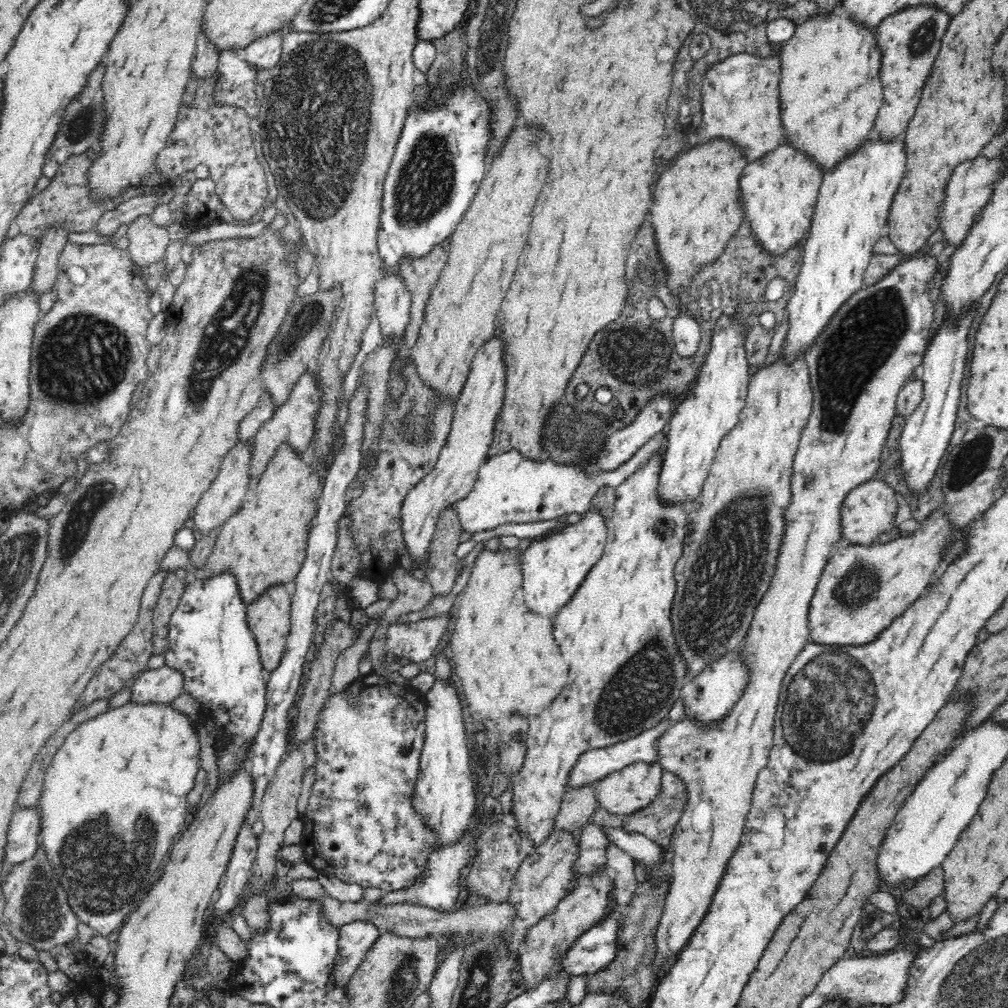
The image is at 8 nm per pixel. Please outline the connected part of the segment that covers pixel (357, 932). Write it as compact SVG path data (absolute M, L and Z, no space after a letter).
M352 922L338 929L338 952L327 977L331 990L344 990L352 974L355 974L360 962L379 937L378 929L364 922Z

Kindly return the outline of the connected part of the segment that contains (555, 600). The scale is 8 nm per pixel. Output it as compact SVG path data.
M590 510L576 524L561 533L534 541L523 552L521 564L524 603L532 614L554 617L572 600L592 567L598 562L608 540L607 523L600 513Z

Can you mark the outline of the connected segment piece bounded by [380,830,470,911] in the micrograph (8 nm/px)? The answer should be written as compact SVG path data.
M465 830L463 838L454 843L454 846L442 850L440 854L434 854L432 856L432 862L430 862L430 878L422 884L422 886L416 886L410 890L401 891L396 890L394 892L385 892L384 897L380 902L387 903L404 903L410 901L412 903L422 903L423 906L428 906L438 911L449 911L454 906L456 898L459 893L459 873L461 869L467 864L469 860L469 834L468 830Z

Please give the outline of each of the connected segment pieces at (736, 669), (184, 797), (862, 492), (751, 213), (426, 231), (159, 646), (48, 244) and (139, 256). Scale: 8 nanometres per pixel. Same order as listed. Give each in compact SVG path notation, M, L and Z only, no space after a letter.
M735 655L721 658L710 668L706 668L699 677L694 677L691 682L686 682L681 688L681 698L686 706L687 714L695 714L704 720L714 720L720 718L722 714L728 712L732 702L740 696L740 690L744 688L746 682L746 672L744 665L736 661Z
M126 703L118 708L107 709L96 718L84 721L78 725L60 745L54 755L50 766L46 769L42 790L38 796L35 806L38 813L38 836L41 854L44 854L52 866L52 872L60 886L66 891L68 904L80 922L90 926L95 934L106 937L114 932L116 928L124 924L124 918L133 906L139 906L148 894L152 885L152 875L158 872L158 868L164 864L164 859L172 852L174 838L184 830L184 822L188 816L188 793L194 786L198 768L201 766L199 760L199 741L196 730L192 727L189 718L175 711L171 706L164 705L136 705Z
M874 478L851 490L843 508L843 538L846 542L870 544L896 532L899 488L887 480Z
M786 144L743 168L738 203L750 224L752 237L768 258L784 256L791 248L802 245L813 221L822 179L822 171L811 158Z
M468 83L455 92L445 109L418 115L412 108L385 182L379 234L385 266L397 266L404 254L424 254L434 242L453 234L484 180L486 134L484 103L474 99Z
M165 572L160 588L160 596L158 596L153 610L155 654L163 654L168 647L169 622L180 602L181 596L184 594L185 589L183 587L184 581L176 577L174 572Z
M52 229L45 234L39 246L38 256L32 272L32 280L26 293L34 295L36 300L42 294L50 292L57 287L59 279L59 268L57 260L62 252L62 248L67 243L68 232L62 229Z
M152 216L137 217L129 224L127 238L128 252L132 264L154 266L165 257L168 246L172 243L170 232L158 226Z

